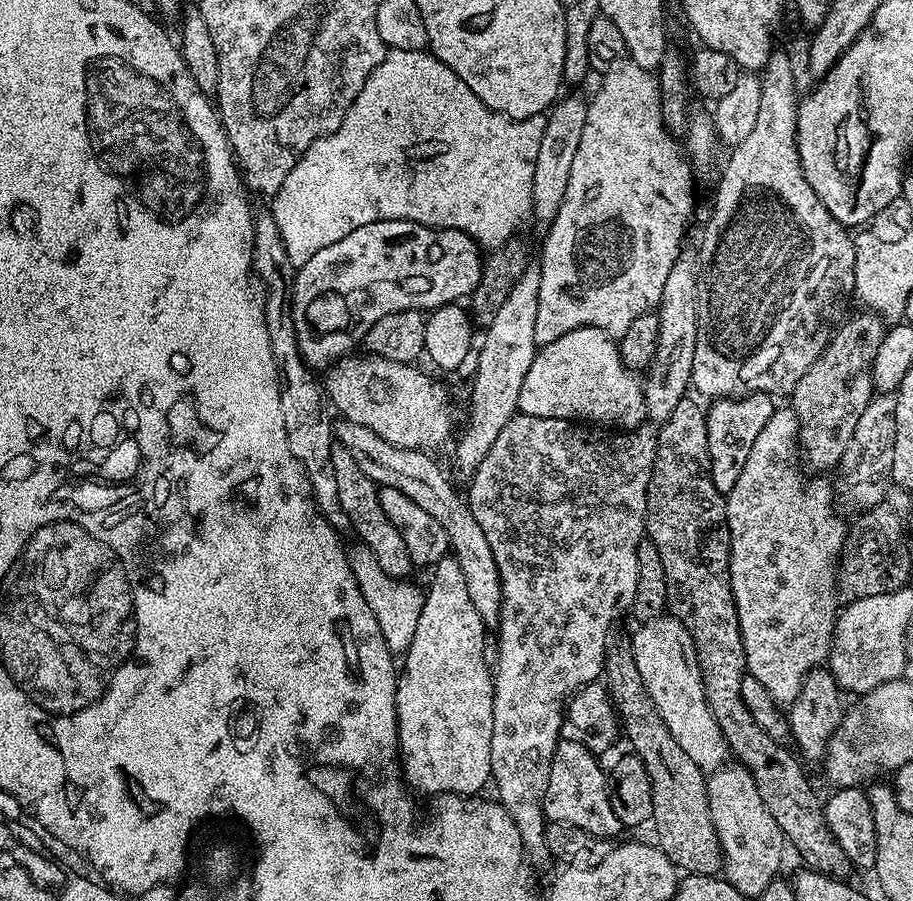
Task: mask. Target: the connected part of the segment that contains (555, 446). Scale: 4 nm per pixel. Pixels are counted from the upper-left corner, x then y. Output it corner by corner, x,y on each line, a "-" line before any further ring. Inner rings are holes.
516,414
512,420
506,422
494,444
476,471
470,476
472,485
466,491
466,499
474,518
478,518
478,526
486,534
486,542
490,542
490,550
494,552
494,562
498,566
498,574
502,582
502,610
500,611
500,626
498,635
500,641
496,644
496,664
494,660
494,734
490,738
490,758
493,762
500,760
528,760
532,759
532,772
512,772
508,776
508,784
500,770
493,771
491,783
496,784
495,799
514,818
520,831
520,837
525,842
531,841
532,824
524,820
532,812
538,822
544,820
544,795
546,782
550,774
548,761
550,753
556,749
561,739
560,727
566,724
566,701
573,692
579,692
585,684
594,684
601,679
604,671
604,660
609,654
608,639
612,636
612,627
623,616
629,615
634,602
634,590
638,590
638,546
645,539
646,529
646,498
650,478
654,470
656,457
657,433
651,427
640,426
635,430
593,430
580,422
563,420
562,418
542,418
541,416
525,416

